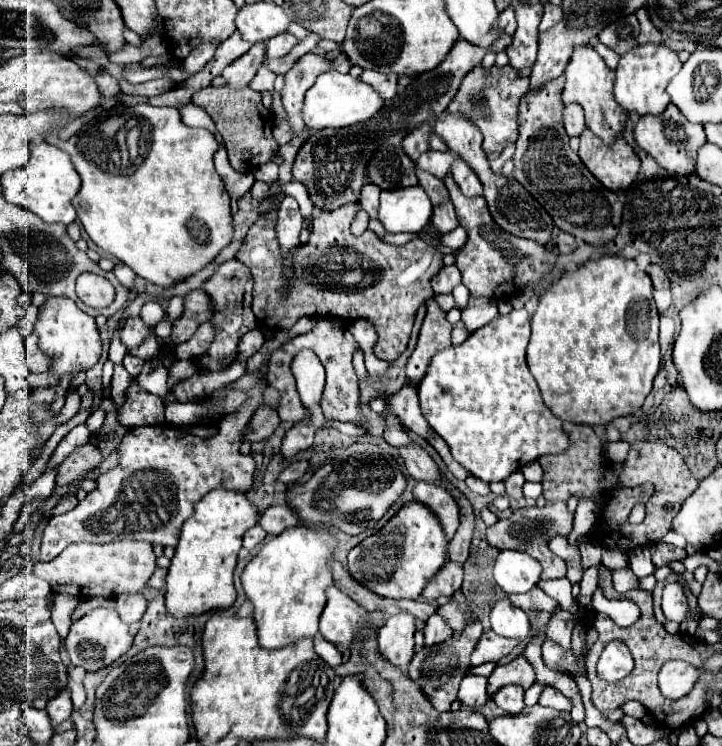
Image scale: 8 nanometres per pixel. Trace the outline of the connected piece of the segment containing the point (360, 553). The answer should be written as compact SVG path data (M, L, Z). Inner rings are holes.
M421 501L405 503L375 535L349 553L349 573L369 591L391 599L419 599L425 585L447 563L449 539L439 517Z

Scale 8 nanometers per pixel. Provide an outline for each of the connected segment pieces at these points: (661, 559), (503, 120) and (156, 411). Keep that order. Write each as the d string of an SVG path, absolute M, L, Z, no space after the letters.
M655 543L653 549L653 565L659 569L659 567L665 567L673 561L682 561L687 557L687 552L685 548L679 548L673 545L667 545L667 543Z
M477 65L469 75L463 79L457 95L449 103L447 111L465 111L479 131L483 133L483 151L485 153L503 153L505 147L513 145L519 135L519 101L529 89L529 79L517 77L517 71L513 67L491 67L491 69L481 69Z
M131 385L127 391L127 401L121 407L117 421L123 427L141 427L141 425L161 425L163 417L163 403L157 395L145 393L137 385Z

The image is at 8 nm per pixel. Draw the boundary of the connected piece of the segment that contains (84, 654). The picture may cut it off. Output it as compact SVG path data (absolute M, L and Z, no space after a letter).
M105 607L93 609L85 617L75 621L65 639L65 649L69 653L71 663L83 667L85 671L99 671L107 665L111 665L131 645L133 645L133 635L129 631L129 625L125 621L121 621L121 617L115 609L105 609Z

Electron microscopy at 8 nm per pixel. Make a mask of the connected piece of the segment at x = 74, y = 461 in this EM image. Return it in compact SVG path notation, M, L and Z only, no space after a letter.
M83 445L77 451L73 451L59 467L55 487L67 487L69 483L81 479L85 473L95 469L103 461L103 455L93 445Z

